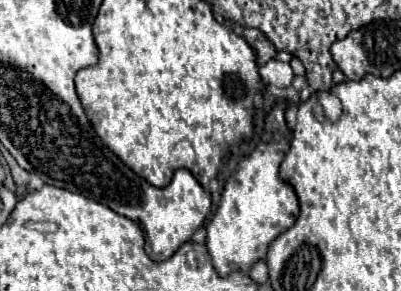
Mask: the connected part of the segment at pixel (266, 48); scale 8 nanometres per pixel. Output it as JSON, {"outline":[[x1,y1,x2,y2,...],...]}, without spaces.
{"outline":[[244,28,244,40,256,52,258,66,266,64,276,56,276,48,270,44,270,40,266,40,266,36,262,36,262,32,258,32,258,28]]}

